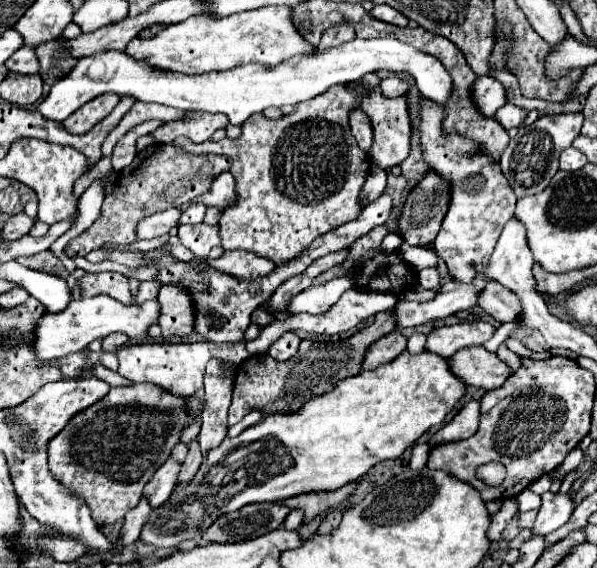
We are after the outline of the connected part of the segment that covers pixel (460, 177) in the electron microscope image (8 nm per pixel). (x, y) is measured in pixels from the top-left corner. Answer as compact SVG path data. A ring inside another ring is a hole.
M427 98L419 104L419 136L421 152L429 170L449 184L451 200L441 224L441 230L433 242L439 258L445 260L451 278L463 284L471 284L479 272L483 272L493 254L495 242L505 226L505 222L515 212L517 196L511 190L507 178L499 168L499 162L471 138L459 132L445 132L443 118L445 108Z

